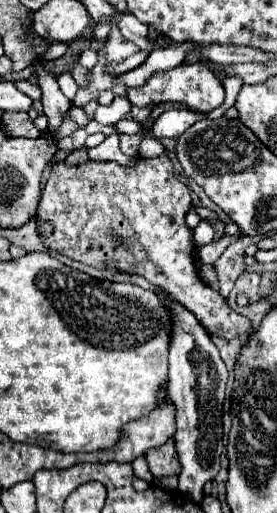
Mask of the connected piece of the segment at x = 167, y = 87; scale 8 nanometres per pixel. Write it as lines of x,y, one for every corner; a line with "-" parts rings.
202,62
180,64
168,72
158,72
154,76
150,76
142,88
134,88
134,90
130,88
130,90
126,90
126,94
132,100
132,104
136,104
136,106
146,106
150,102
154,102
154,104
158,104
158,102
184,102
192,110
198,110
204,114
216,110
224,102
222,80
218,78
218,74
214,74

